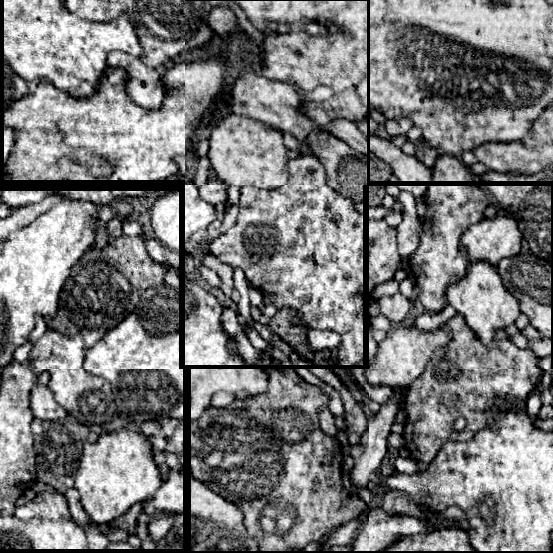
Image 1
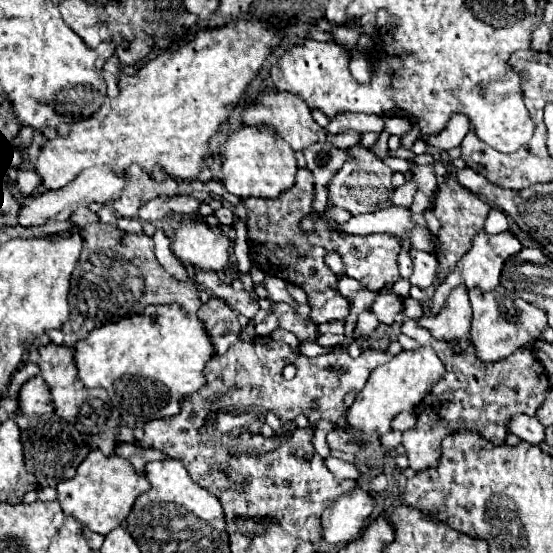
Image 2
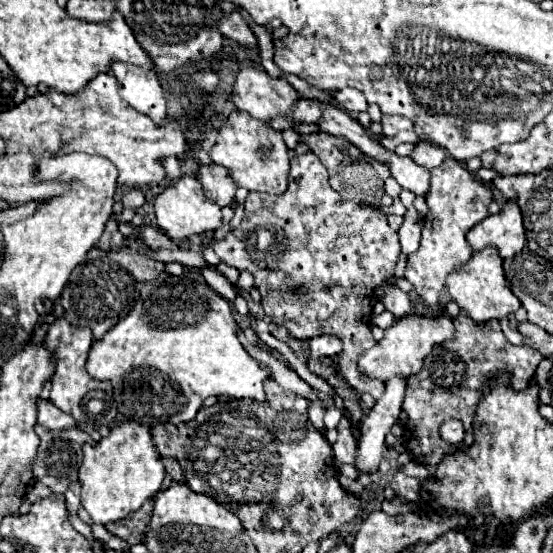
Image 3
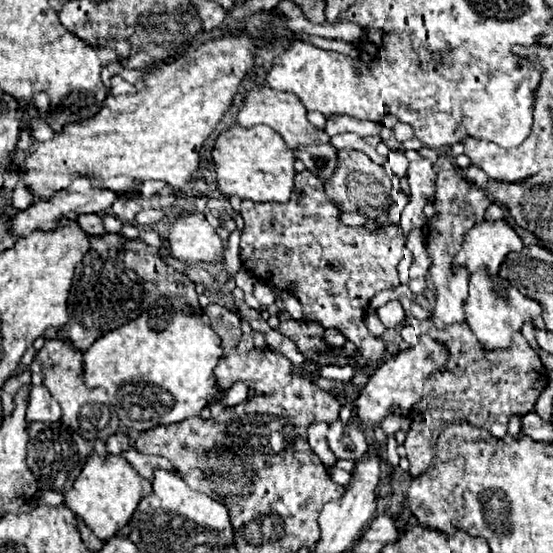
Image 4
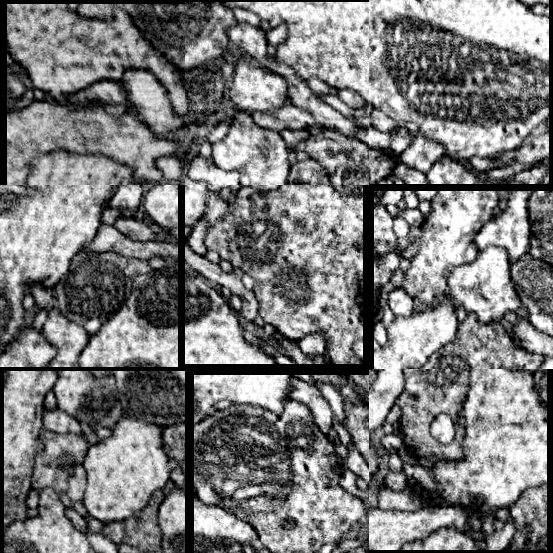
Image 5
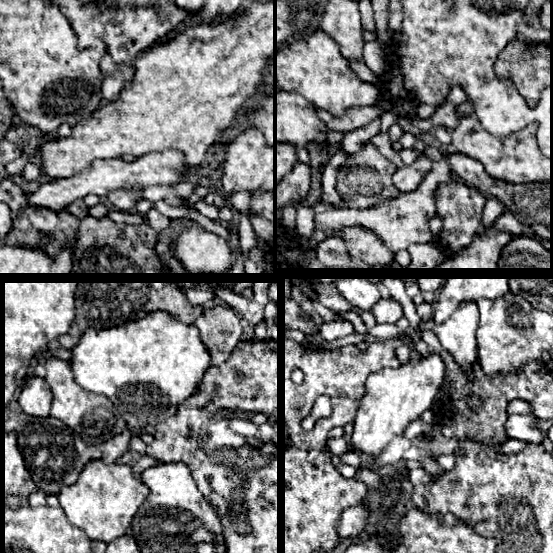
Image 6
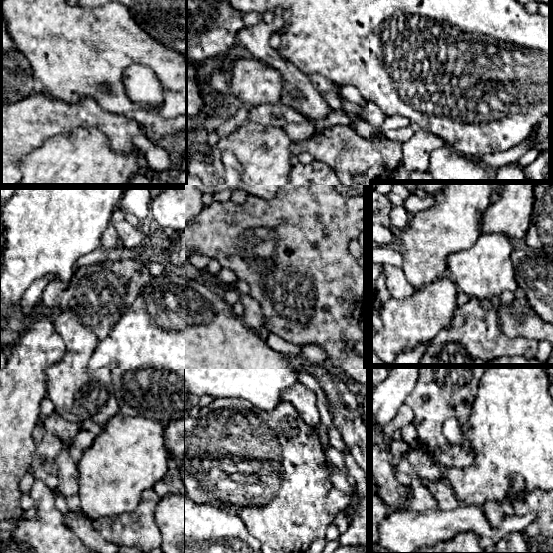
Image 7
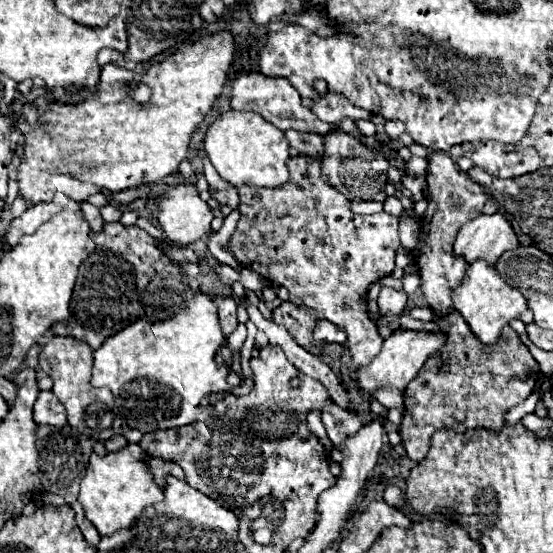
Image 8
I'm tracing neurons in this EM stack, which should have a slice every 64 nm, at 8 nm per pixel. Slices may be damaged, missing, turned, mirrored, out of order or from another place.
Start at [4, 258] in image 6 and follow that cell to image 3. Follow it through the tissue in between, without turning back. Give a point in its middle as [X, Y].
[41, 251]

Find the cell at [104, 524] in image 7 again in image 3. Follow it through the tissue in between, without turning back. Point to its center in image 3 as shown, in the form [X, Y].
[133, 530]

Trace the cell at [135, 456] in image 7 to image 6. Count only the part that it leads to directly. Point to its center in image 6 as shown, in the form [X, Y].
[103, 502]

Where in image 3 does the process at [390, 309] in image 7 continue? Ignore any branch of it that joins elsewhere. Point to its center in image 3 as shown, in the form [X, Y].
[401, 352]

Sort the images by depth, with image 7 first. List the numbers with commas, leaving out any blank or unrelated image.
7, 5, 3, 1, 8, 4, 2, 6

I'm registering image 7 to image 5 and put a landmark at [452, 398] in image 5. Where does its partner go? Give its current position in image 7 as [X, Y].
[463, 400]

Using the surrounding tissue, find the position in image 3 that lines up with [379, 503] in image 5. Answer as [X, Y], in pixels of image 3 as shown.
[386, 507]

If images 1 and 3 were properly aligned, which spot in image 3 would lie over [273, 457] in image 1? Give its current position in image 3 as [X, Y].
[267, 460]

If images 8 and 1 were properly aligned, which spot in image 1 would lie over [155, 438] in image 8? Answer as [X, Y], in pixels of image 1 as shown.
[150, 427]

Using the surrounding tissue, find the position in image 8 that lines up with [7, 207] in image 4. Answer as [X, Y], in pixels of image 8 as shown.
[11, 208]

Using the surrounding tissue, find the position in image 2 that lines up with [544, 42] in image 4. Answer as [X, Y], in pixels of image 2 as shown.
[544, 47]

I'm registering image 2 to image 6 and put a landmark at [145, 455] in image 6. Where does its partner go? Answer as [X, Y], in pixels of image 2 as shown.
[141, 449]

